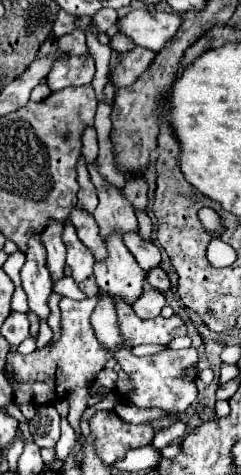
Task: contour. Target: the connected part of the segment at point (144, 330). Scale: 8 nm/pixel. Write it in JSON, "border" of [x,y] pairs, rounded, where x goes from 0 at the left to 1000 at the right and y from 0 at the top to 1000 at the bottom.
{"border":[[[490,640],[481,657],[498,678],[498,699],[531,728],[697,724],[714,712],[772,703],[772,682],[730,661],[714,669],[656,665],[631,674],[589,674],[556,661],[548,644],[523,644],[523,640]]]}

